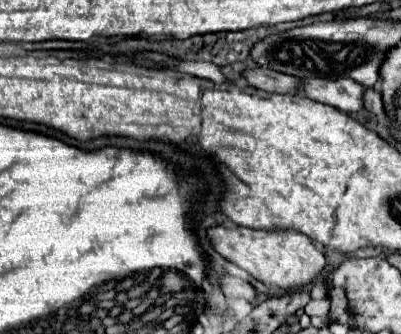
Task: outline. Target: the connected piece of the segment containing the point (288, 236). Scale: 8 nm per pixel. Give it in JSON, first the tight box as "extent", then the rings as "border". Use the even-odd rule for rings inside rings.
{"extent":[207,226,325,292],"border":[[[213,226],[207,228],[207,238],[225,260],[247,270],[265,286],[279,288],[283,292],[311,284],[325,270],[325,254],[319,252],[305,234],[295,230],[251,230],[243,226]]]}

